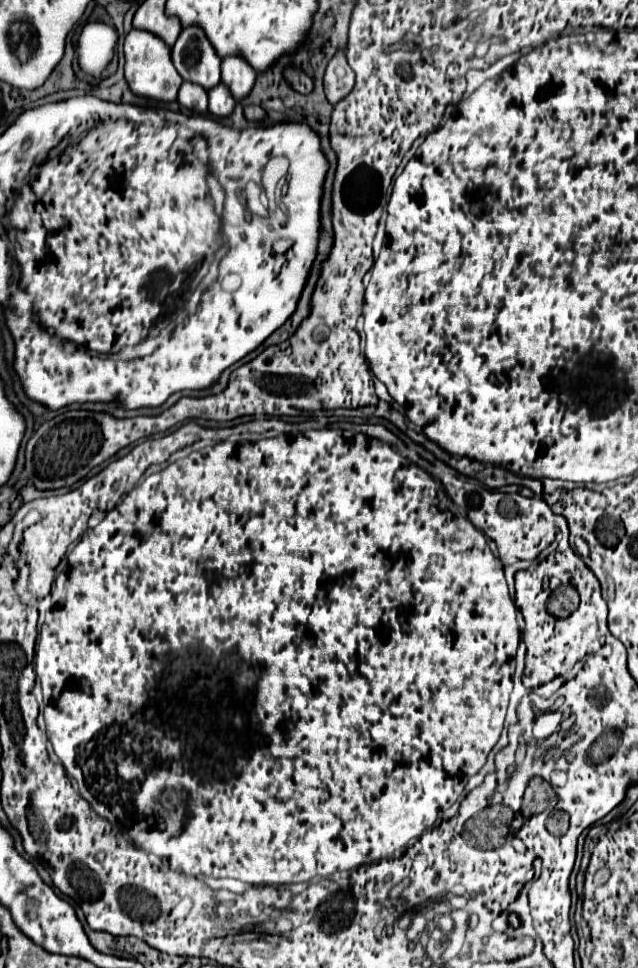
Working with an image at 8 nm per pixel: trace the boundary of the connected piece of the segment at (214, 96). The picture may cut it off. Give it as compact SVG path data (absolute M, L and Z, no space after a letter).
M221 84L215 86L215 90L209 90L209 112L217 118L227 118L235 110L235 100L231 98L229 90Z

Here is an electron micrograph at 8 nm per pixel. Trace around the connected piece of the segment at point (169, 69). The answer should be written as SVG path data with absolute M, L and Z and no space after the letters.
M131 30L125 38L125 80L135 96L175 102L183 80L171 62L171 50L151 32Z

